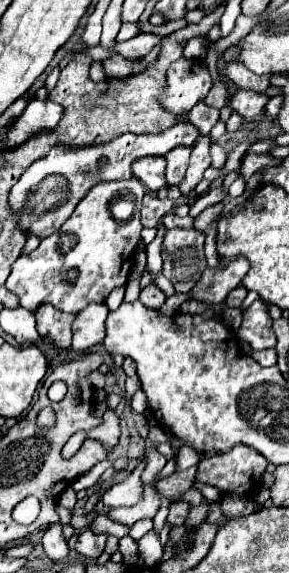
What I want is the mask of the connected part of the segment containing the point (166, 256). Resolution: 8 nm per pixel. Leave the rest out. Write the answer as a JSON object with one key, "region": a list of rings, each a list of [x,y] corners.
{"region":[[[195,228],[165,230],[163,242],[163,276],[171,280],[177,292],[191,292],[207,268],[205,254],[205,232]]]}

